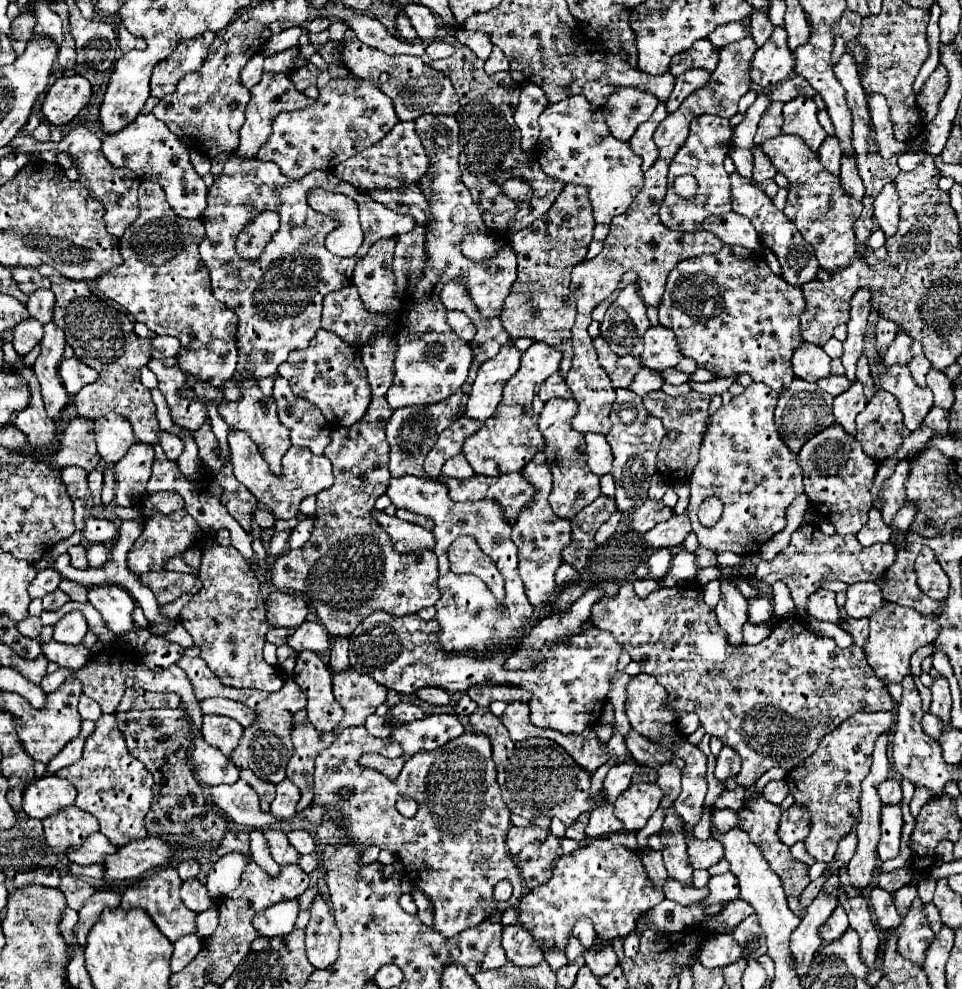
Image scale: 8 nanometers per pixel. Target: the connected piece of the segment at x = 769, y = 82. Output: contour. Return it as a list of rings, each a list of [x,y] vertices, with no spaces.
[[[774,28],[770,40],[756,50],[750,64],[750,80],[762,88],[774,88],[794,68],[794,52],[788,50],[786,30]]]

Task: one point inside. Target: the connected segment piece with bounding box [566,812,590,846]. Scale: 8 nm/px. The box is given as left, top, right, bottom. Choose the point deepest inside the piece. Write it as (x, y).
(576, 831)

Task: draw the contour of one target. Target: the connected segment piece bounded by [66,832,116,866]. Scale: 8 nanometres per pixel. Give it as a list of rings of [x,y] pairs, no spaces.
[[[96,832],[96,834],[90,834],[90,838],[86,838],[82,846],[66,850],[66,856],[70,862],[88,866],[88,864],[102,864],[102,860],[114,852],[116,852],[116,846],[112,846],[104,834]]]

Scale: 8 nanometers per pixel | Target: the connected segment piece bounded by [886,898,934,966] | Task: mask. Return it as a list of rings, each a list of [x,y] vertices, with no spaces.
[[[914,898],[912,908],[904,918],[904,922],[898,928],[888,930],[886,934],[892,934],[892,932],[900,936],[898,952],[910,962],[914,962],[916,966],[922,966],[926,950],[934,940],[934,932],[930,930],[930,924],[924,914],[924,904],[920,902],[920,898]]]

